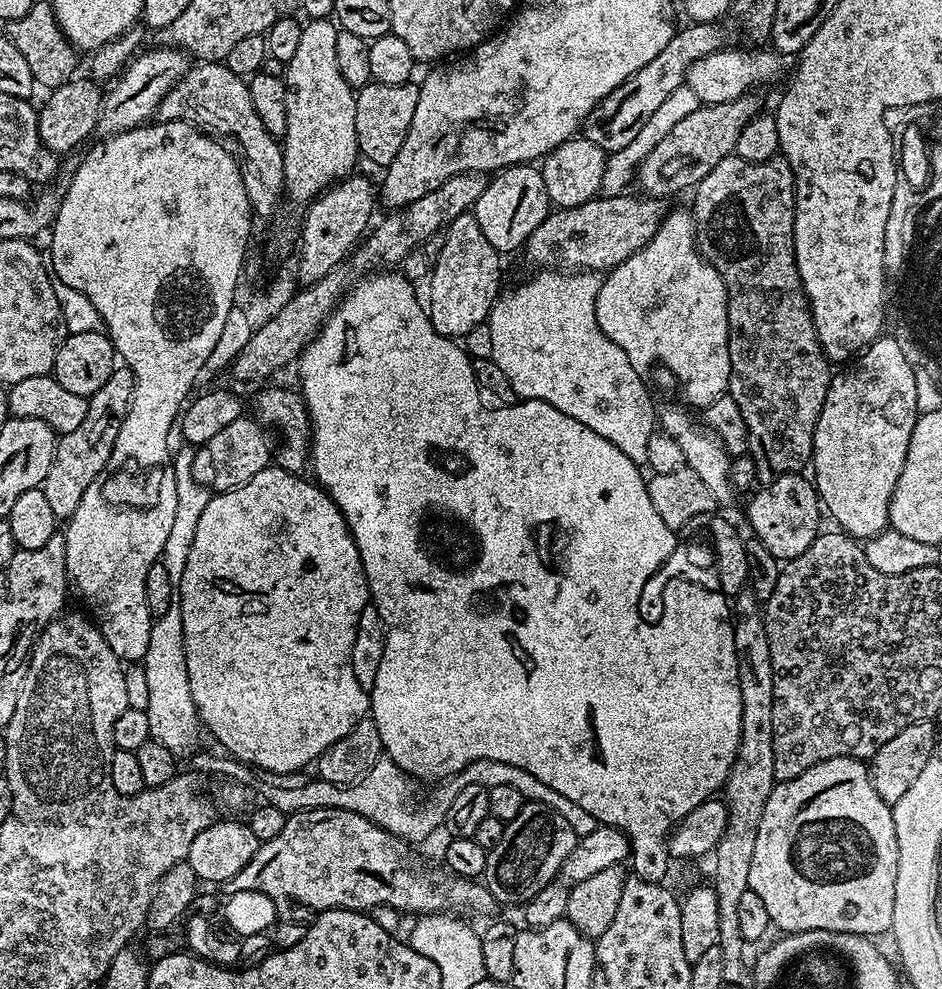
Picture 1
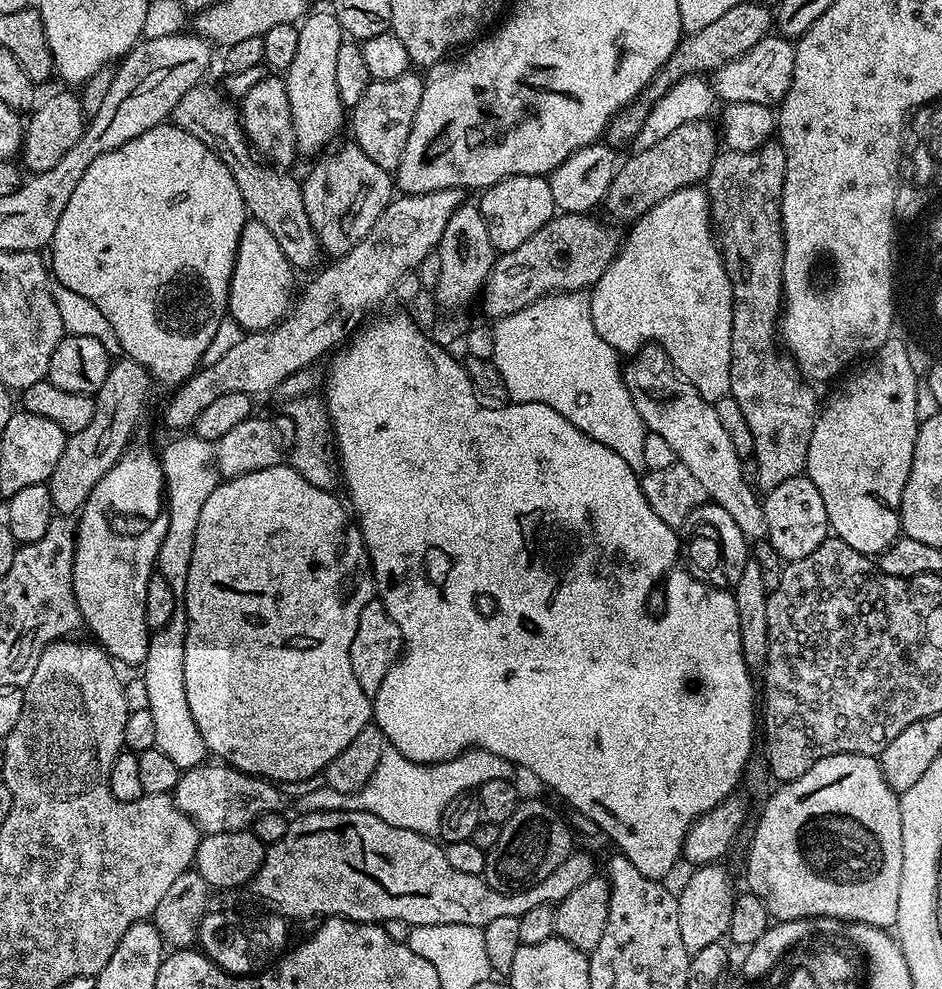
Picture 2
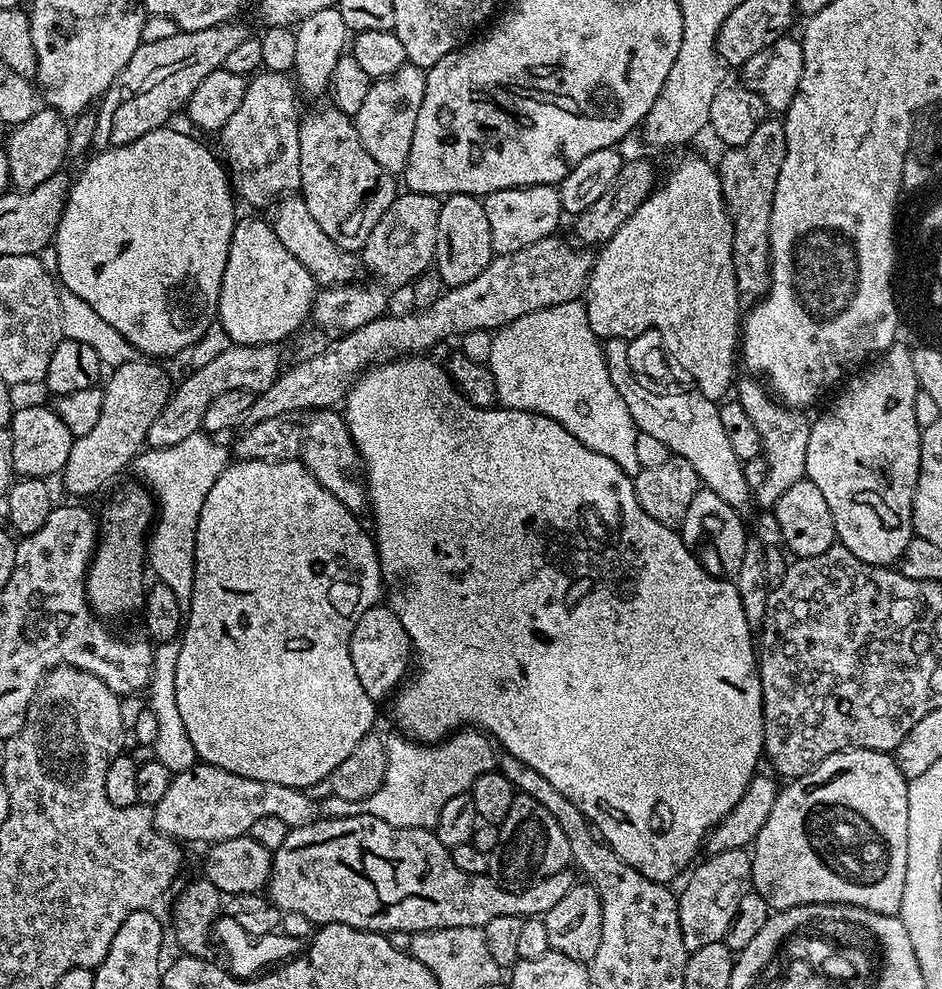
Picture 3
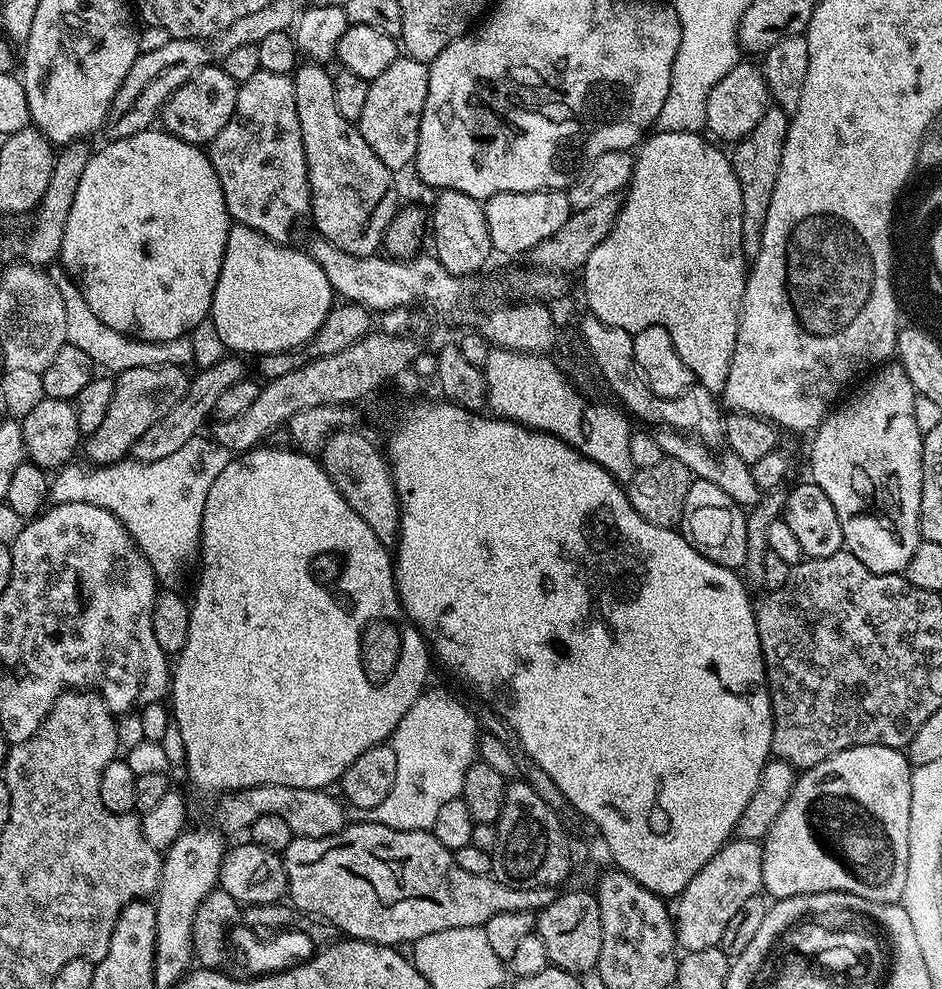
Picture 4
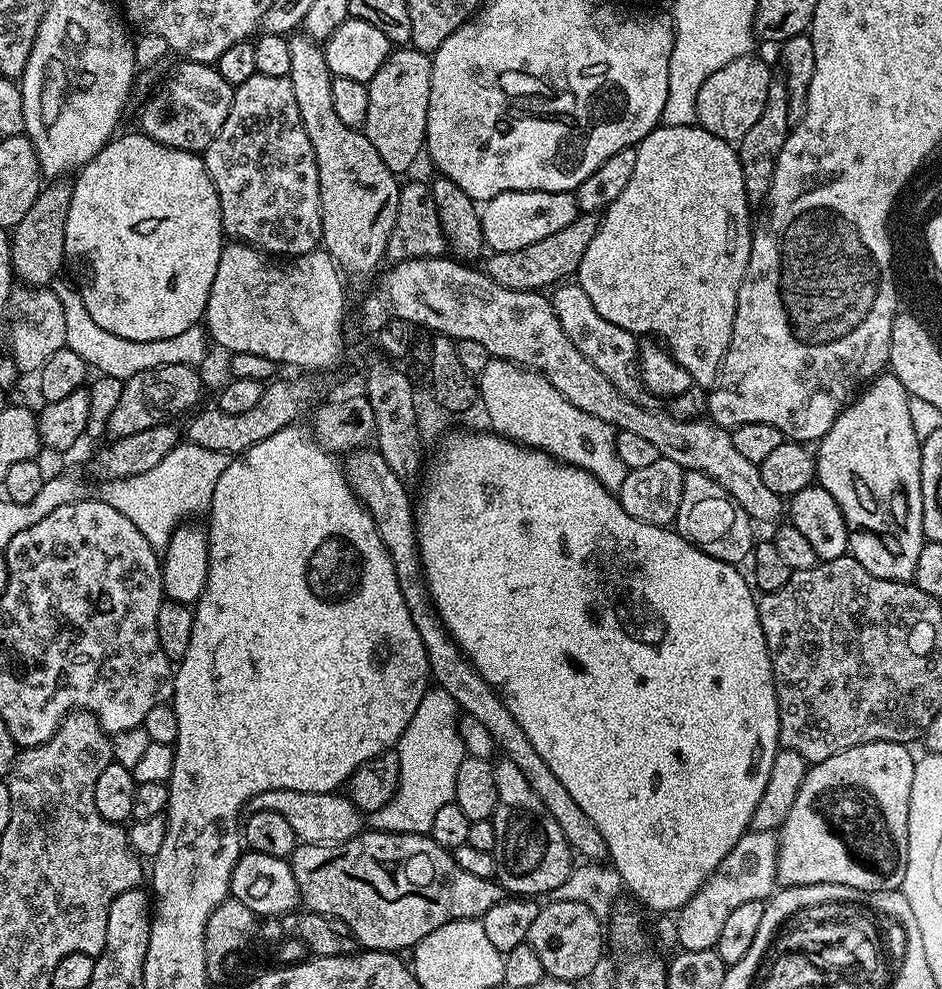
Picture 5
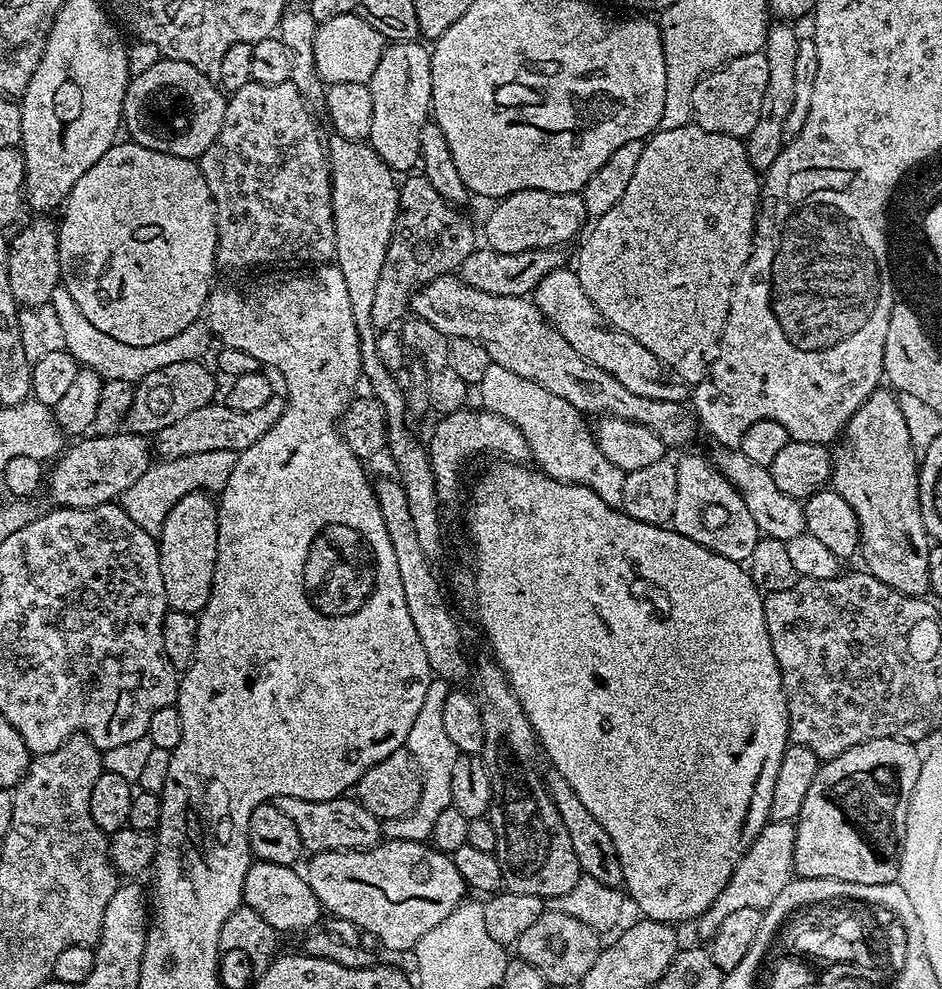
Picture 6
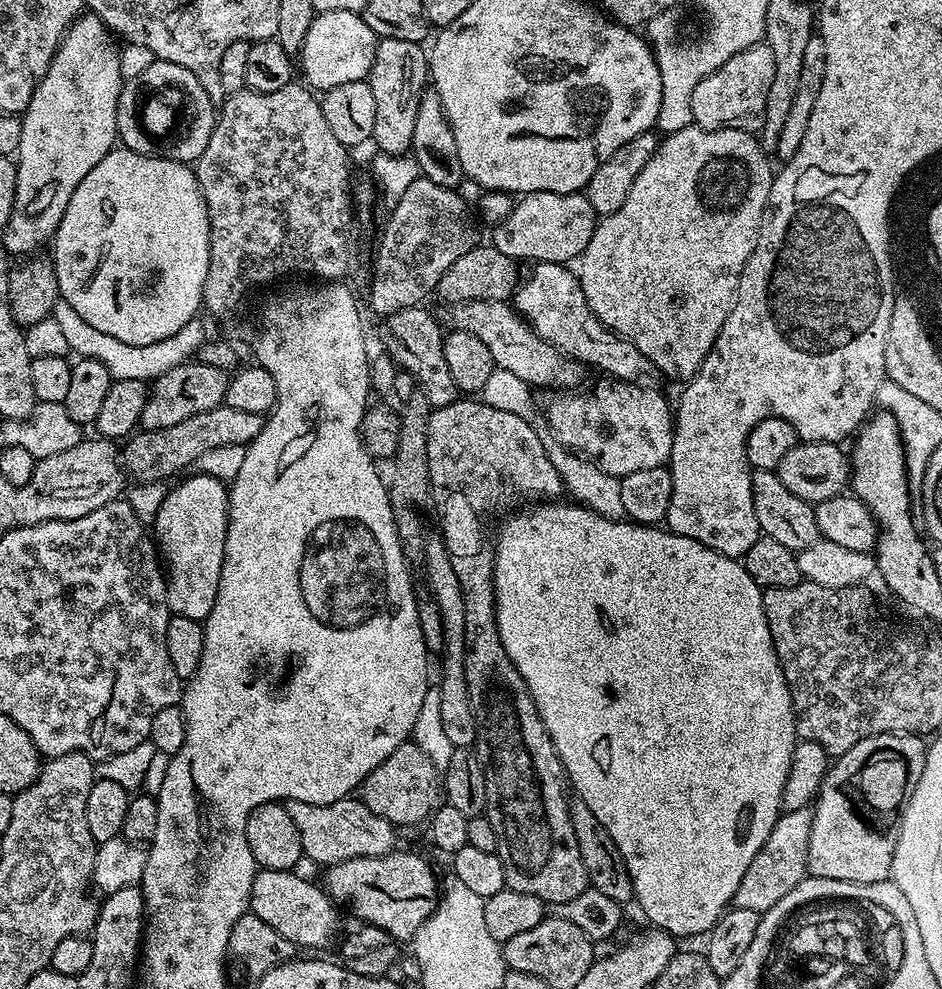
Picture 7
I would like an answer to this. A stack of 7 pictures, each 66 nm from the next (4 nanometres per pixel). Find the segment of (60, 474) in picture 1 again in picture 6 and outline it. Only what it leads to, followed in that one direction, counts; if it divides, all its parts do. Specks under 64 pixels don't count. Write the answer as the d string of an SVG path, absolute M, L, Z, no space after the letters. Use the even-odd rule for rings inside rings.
M199 360L173 362L171 366L162 366L162 370L154 370L154 374L146 374L146 378L136 381L132 390L130 410L124 419L124 428L137 432L140 436L151 437L166 430L166 426L178 422L178 418L213 403L217 399L217 373L206 365L207 363Z

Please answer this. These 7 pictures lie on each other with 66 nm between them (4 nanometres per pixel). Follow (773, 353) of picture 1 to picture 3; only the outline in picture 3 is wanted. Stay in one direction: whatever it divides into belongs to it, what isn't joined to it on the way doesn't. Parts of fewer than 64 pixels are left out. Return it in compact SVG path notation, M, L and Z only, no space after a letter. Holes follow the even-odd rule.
M766 118L750 134L750 142L742 146L723 149L724 157L718 163L720 185L725 202L732 214L732 249L734 250L734 274L741 297L759 298L768 290L768 279L772 277L770 262L770 210L774 206L774 186L778 182L778 170L782 170L782 158L786 158L786 130L780 118ZM759 379L744 380L735 385L734 396L740 401L742 410L750 417L750 422L758 429L760 451L766 462L766 478L762 478L762 486L754 489L754 500L760 510L775 509L778 498L794 486L794 482L805 479L806 446L810 442L812 420L804 417L805 413L798 408L789 408L781 402Z

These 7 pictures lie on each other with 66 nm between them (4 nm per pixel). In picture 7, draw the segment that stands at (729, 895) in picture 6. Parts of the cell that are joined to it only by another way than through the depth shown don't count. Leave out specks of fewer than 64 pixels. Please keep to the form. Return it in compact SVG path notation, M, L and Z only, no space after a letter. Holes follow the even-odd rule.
M808 808L784 812L776 819L774 830L770 830L770 836L766 838L762 850L758 850L758 854L752 859L746 874L742 874L742 882L732 898L735 907L762 913L770 910L774 902L790 894L790 890L794 890L794 886L806 875L811 825L812 814Z

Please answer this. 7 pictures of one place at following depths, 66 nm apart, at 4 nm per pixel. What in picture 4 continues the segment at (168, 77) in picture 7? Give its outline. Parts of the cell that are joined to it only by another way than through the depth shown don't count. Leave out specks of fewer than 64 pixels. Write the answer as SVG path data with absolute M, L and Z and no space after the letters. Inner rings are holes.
M218 64L204 67L187 80L161 109L163 129L191 144L204 146L211 143L222 127L226 126L237 106L239 84Z

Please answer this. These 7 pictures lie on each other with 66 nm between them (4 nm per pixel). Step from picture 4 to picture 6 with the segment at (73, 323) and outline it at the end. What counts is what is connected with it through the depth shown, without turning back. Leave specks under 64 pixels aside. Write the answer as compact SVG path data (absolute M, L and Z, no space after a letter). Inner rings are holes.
M59 287L54 290L50 301L54 314L58 314L58 323L62 326L64 351L69 352L82 368L97 372L103 381L130 382L146 378L146 374L154 374L154 370L162 370L162 366L171 366L173 362L203 361L208 347L214 344L212 328L207 319L201 318L190 322L182 334L174 334L174 338L166 338L166 342L154 342L154 346L126 346L126 342L118 342L110 338L110 334L97 330L93 324L78 310L74 298L70 298L70 290Z

